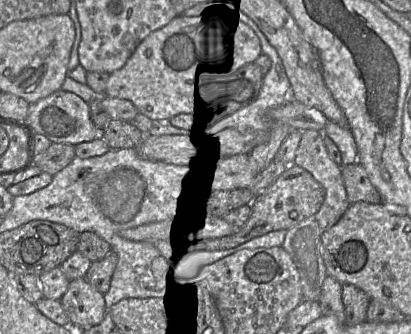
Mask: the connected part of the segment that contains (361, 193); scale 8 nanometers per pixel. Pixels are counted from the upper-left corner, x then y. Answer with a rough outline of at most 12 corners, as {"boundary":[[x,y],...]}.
{"boundary":[[360,163],[342,166],[349,202],[381,204]]}

